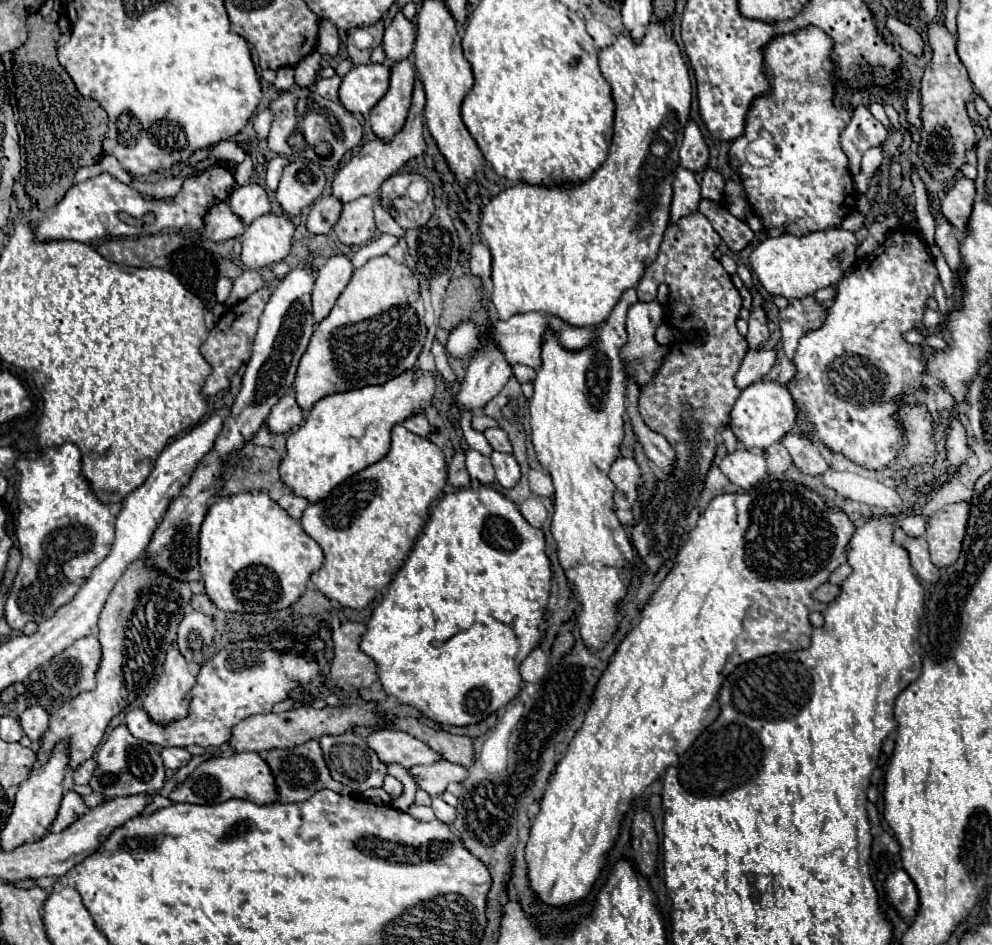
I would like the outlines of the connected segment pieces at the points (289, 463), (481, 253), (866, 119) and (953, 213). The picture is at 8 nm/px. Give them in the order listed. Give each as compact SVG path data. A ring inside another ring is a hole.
M407 370L381 386L363 386L321 398L309 410L303 426L287 438L287 456L279 466L281 480L309 502L325 498L343 480L385 458L391 446L391 428L409 416L425 412L433 404L435 392L437 380L433 372Z
M481 242L473 244L469 264L471 264L471 274L473 276L489 278L491 276L491 252L489 252L489 248Z
M859 106L847 128L841 132L841 148L849 160L849 172L857 174L861 168L863 154L873 146L883 146L887 140L887 130L877 122L865 106Z
M961 176L941 198L943 216L959 230L967 230L967 220L971 216L971 206L975 198L975 182Z

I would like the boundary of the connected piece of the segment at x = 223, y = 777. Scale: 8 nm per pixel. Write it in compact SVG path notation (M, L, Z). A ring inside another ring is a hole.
M243 752L229 758L215 758L197 766L193 774L187 776L183 784L179 784L171 796L173 802L189 802L189 804L221 804L231 798L241 798L255 802L259 806L271 804L279 798L279 790L275 788L275 778L271 776L271 768L257 752Z

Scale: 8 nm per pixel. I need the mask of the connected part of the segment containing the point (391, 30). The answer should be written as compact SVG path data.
M401 12L393 18L391 26L383 34L383 50L389 62L409 58L415 42L415 24L409 22Z

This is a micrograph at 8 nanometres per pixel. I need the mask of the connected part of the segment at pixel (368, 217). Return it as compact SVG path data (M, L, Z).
M359 196L353 202L343 206L341 218L333 226L337 238L347 246L361 246L375 236L375 220L373 220L373 198Z

